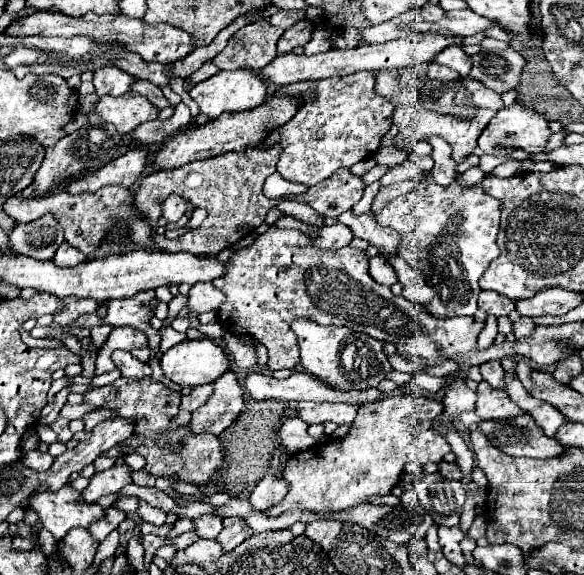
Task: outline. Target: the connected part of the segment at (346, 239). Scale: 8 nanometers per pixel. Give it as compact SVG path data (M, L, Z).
M321 226L317 228L317 234L311 236L311 244L315 248L343 248L351 242L353 232L347 230L347 226Z

